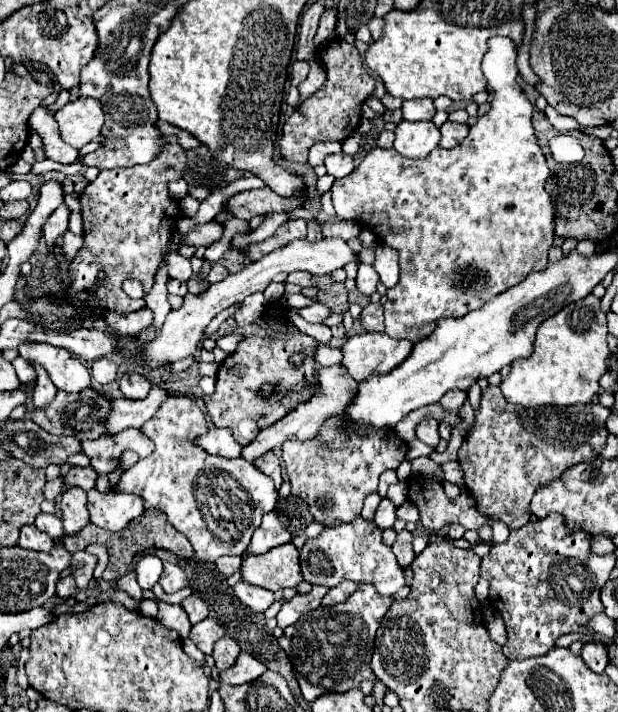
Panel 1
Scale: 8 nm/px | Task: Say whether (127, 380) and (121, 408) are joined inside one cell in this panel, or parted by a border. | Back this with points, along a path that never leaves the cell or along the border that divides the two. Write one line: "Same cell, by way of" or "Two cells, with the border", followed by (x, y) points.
Two cells, with the border (123, 398), (129, 400), (145, 399), (148, 396), (148, 393), (150, 392), (150, 389), (152, 388), (154, 381)

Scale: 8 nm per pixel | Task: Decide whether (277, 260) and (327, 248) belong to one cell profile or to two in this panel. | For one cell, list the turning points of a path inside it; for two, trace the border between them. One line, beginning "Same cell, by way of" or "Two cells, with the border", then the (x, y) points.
Same cell, by way of (302, 253)

